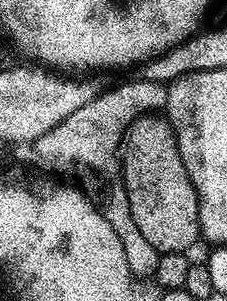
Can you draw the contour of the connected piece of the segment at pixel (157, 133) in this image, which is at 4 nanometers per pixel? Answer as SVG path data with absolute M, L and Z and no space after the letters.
M147 113L126 128L120 148L120 175L122 171L121 190L128 197L128 205L132 213L132 221L136 221L140 233L157 251L189 252L194 242L199 242L198 229L198 194L188 177L188 169L184 169L184 161L180 157L180 149L176 141L176 133L170 120L158 113Z

